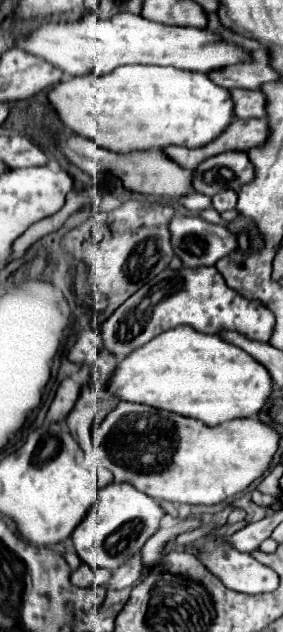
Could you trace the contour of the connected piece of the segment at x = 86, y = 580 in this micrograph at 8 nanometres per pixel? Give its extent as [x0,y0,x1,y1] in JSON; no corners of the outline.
[70,564,112,588]

